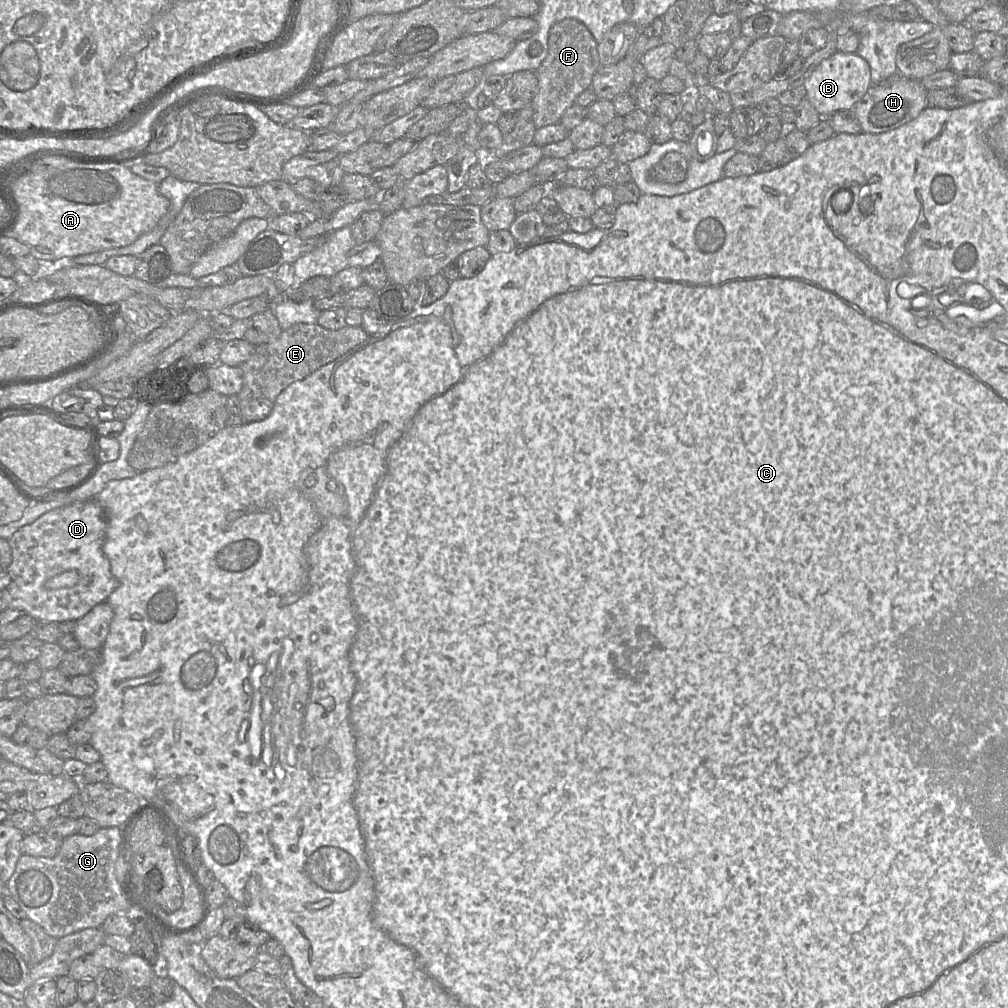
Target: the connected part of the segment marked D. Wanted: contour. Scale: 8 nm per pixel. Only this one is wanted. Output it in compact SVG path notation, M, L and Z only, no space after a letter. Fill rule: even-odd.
M89 500L53 509L33 523L17 530L8 540L12 552L11 564L6 569L10 577L10 584L7 588L11 595L9 607L26 612L38 622L60 623L67 620L77 621L94 606L106 601L118 586L118 581L111 570L110 561L103 552L106 528L104 509L96 500ZM67 570L78 572L79 581L76 585L53 590L45 588L45 582L49 578Z

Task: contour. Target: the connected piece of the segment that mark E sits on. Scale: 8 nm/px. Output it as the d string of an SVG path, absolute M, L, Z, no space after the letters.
M298 323L273 342L256 346L251 356L240 366L243 385L238 393L240 415L247 422L264 420L271 413L277 397L292 383L300 381L322 366L345 356L363 344L368 334L361 326L344 326L329 330L316 324Z

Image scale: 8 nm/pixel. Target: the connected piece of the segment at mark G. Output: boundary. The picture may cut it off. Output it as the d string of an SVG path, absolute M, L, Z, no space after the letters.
M119 827L100 828L91 836L66 837L55 857L22 854L6 884L6 893L18 903L26 918L58 939L83 929L101 927L111 914L133 914L116 877L119 836Z

